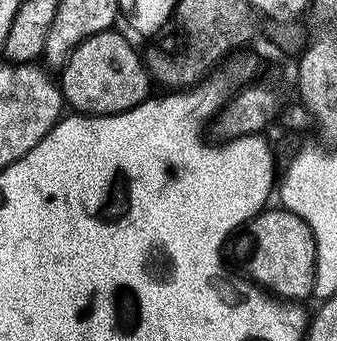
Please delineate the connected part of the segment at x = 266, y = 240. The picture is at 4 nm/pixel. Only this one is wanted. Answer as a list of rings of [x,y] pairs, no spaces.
[[[281,206],[267,207],[249,221],[254,249],[250,252],[249,279],[259,288],[286,302],[302,302],[314,291],[316,270],[316,242],[312,230],[290,209]]]

